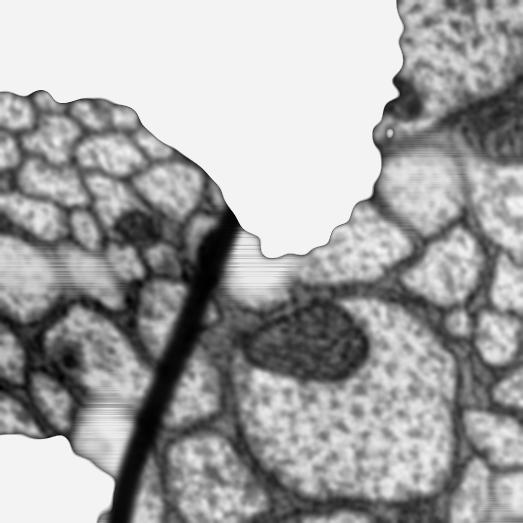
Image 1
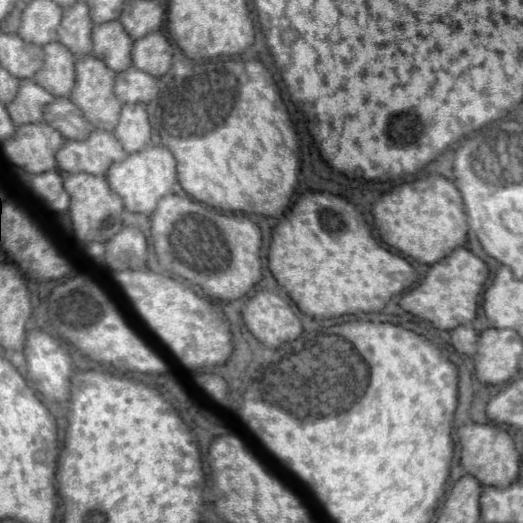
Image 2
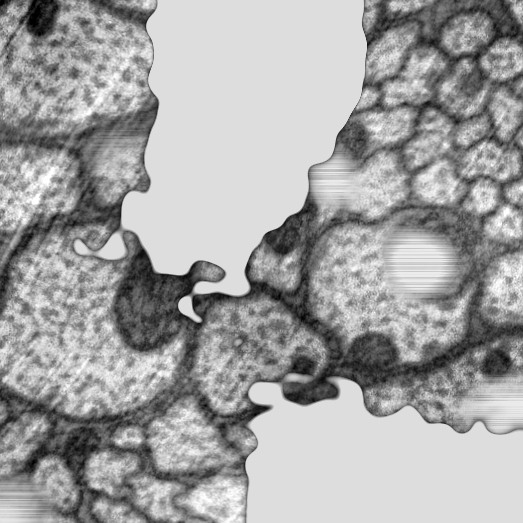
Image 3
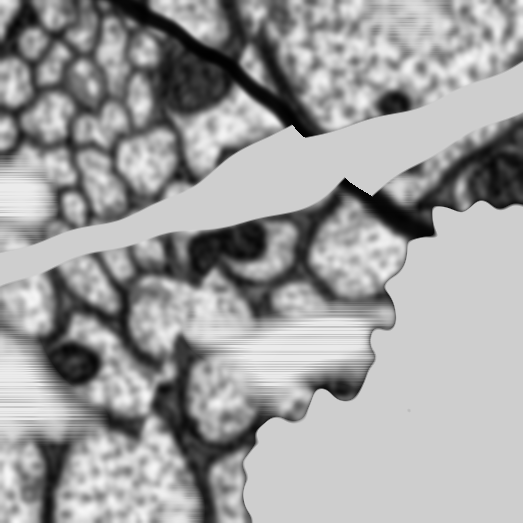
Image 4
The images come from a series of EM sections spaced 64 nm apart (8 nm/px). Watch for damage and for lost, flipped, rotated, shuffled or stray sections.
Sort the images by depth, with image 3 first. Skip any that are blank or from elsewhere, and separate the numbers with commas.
3, 1, 2, 4

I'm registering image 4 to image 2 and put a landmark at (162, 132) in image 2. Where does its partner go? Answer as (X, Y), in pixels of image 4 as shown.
(166, 105)

